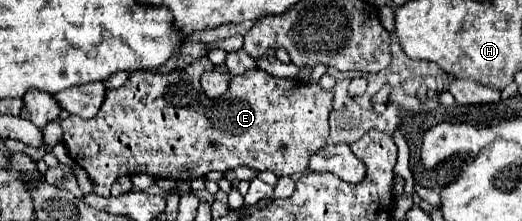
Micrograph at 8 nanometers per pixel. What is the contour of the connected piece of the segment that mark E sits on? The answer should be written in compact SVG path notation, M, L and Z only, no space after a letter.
M207 57L167 75L135 71L131 73L127 85L107 91L103 107L93 119L81 119L75 115L59 119L69 157L85 169L93 183L93 193L107 197L111 185L121 175L135 173L145 173L153 179L191 181L205 177L209 171L223 173L239 165L247 165L255 171L267 169L277 177L307 171L311 153L327 143L333 91L323 91L319 85L305 85L299 79L279 79L267 71L253 69L245 75L231 77L227 93L211 99L201 87L201 75L207 71L227 73L225 67L213 65Z

